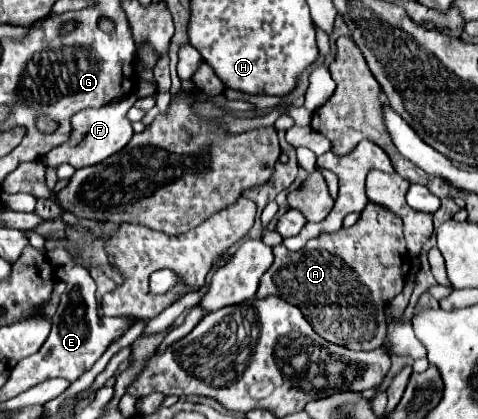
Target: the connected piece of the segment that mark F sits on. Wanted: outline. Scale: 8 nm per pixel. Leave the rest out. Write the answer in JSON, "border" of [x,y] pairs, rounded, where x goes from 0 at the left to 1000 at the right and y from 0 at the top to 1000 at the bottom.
{"border":[[[268,224],[268,232],[251,232],[226,251],[213,255],[188,255],[188,260],[172,260],[163,265],[146,289],[151,289],[151,332],[142,341],[134,341],[130,351],[109,356],[100,370],[92,370],[92,389],[105,399],[121,399],[126,389],[146,389],[151,399],[167,403],[180,394],[201,394],[209,384],[218,384],[222,375],[238,370],[243,360],[251,360],[280,322],[272,289],[264,279],[268,260],[278,255],[289,232]]]}

